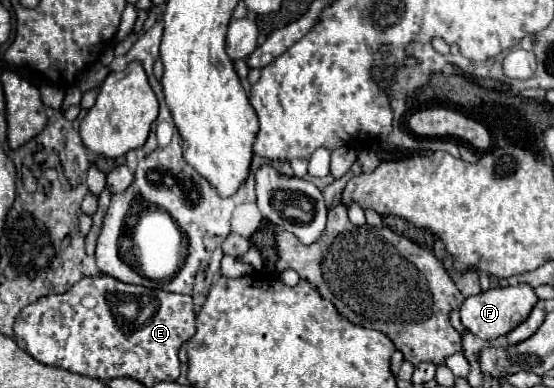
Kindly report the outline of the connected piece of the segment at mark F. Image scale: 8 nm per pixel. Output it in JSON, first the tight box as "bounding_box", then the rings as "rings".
{"bounding_box":[460,283,538,341],"rings":[[[518,283],[518,285],[510,285],[510,287],[492,287],[488,291],[468,297],[462,303],[462,307],[460,307],[462,325],[466,331],[472,331],[480,339],[492,341],[502,335],[508,335],[516,325],[520,325],[528,317],[528,313],[536,305],[536,301],[538,301],[538,297],[528,283]]]}

